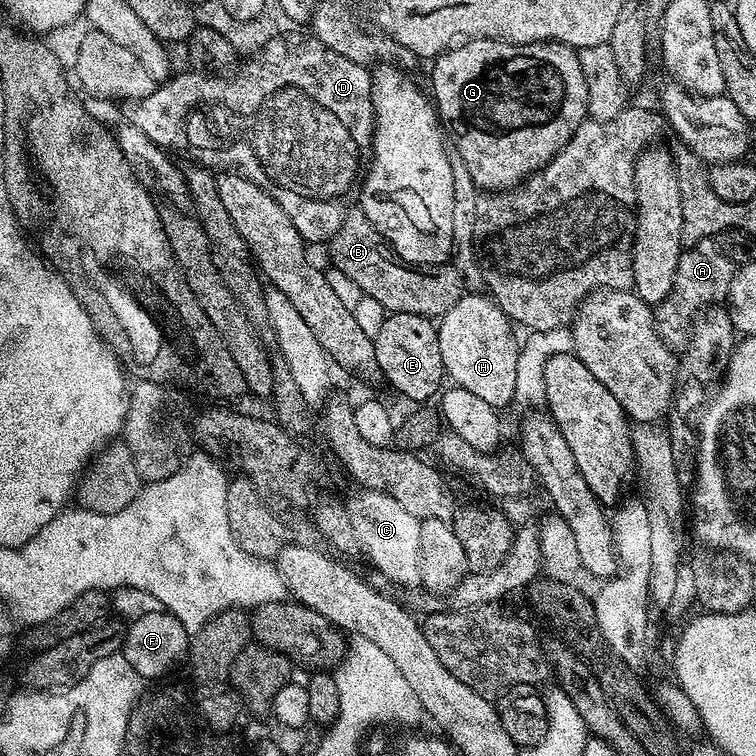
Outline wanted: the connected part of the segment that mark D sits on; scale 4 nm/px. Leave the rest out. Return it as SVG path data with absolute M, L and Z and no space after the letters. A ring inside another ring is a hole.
M291 30L285 34L273 36L261 49L254 55L247 57L242 64L244 65L244 78L242 78L242 86L244 86L244 96L248 100L260 100L266 98L270 92L274 92L276 88L286 88L288 92L288 101L294 101L294 82L298 82L302 86L304 92L314 96L316 105L322 106L330 111L346 127L358 146L369 145L372 141L372 131L375 128L375 116L373 114L372 102L372 75L371 71L363 63L357 60L346 58L340 51L325 46L317 37L310 32L306 34Z

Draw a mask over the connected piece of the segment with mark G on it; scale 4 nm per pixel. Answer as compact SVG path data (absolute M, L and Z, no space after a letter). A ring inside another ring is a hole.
M465 39L440 53L430 65L430 94L450 137L451 147L454 152L456 147L459 163L470 174L477 189L486 190L488 194L503 194L515 189L545 168L563 150L566 142L570 142L574 130L578 130L588 116L586 78L582 78L577 49L568 44L511 44L505 39Z

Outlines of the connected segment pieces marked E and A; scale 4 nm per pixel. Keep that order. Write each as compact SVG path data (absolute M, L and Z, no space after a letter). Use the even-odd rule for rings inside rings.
M401 312L385 315L372 345L376 367L388 379L394 391L401 392L408 400L428 400L436 391L441 391L440 383L445 382L446 375L437 325L429 317Z
M715 239L689 243L678 258L678 268L674 274L674 286L670 286L670 294L666 294L661 304L655 305L652 314L662 342L666 342L673 350L683 349L698 313L717 302L727 301L733 273L733 257L718 250Z

